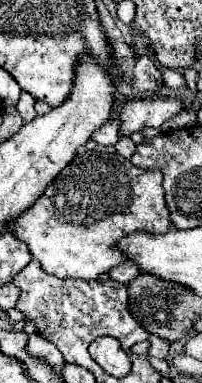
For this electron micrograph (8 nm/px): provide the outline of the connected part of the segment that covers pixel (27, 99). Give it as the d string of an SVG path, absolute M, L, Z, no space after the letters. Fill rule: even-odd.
M22 91L22 95L20 95L20 101L18 101L18 105L16 105L16 109L18 109L18 113L22 115L22 119L28 123L28 121L32 121L34 117L36 117L36 111L34 111L34 97L30 97L30 93L26 93L26 91Z

